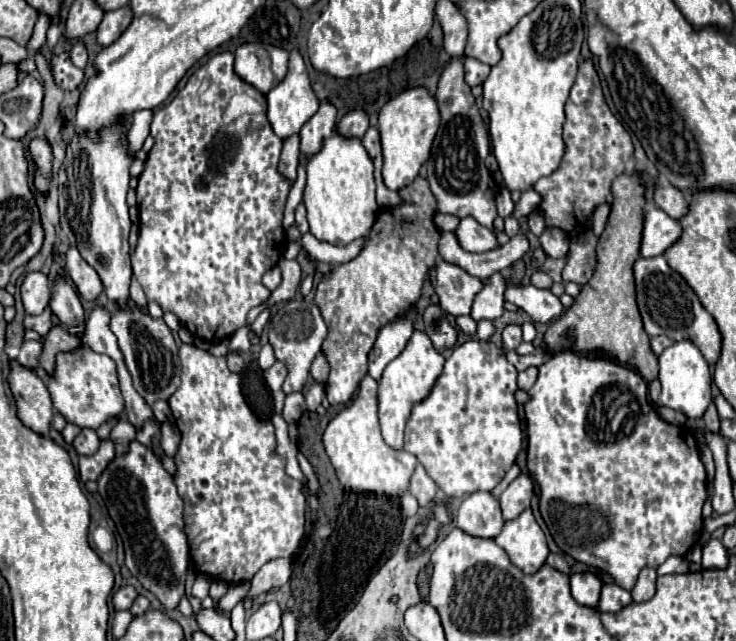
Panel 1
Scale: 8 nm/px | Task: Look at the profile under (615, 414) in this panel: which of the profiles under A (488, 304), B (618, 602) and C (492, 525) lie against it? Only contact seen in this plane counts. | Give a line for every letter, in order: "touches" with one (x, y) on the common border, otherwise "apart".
A: apart
B: touches (622, 587)
C: apart

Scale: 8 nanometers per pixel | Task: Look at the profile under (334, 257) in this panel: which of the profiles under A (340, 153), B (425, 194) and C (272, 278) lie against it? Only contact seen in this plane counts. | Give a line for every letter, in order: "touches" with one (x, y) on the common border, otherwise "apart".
A: touches (333, 243)
B: touches (355, 257)
C: apart

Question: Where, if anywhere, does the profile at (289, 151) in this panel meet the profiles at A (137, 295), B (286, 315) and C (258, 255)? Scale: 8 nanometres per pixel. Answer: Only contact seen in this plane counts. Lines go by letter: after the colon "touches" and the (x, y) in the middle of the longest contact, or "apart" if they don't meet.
A: apart
B: apart
C: touches (279, 169)

